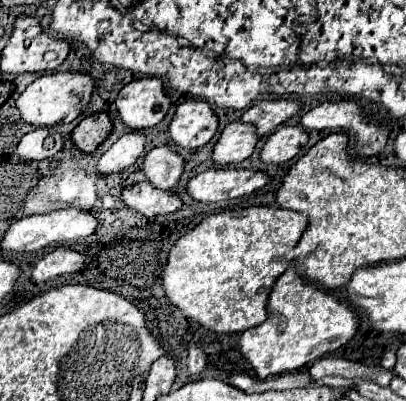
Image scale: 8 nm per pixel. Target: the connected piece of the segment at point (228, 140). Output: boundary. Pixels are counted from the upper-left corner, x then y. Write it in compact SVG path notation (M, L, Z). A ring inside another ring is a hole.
M241 121L229 123L223 129L213 149L213 161L219 165L241 163L251 157L251 153L257 147L257 141L259 141L259 135L257 135L257 129L253 129L253 125L241 123Z

